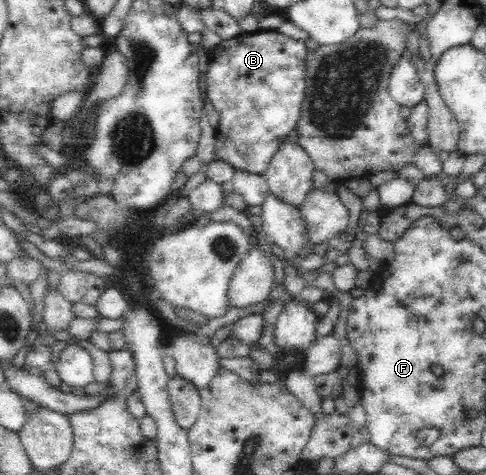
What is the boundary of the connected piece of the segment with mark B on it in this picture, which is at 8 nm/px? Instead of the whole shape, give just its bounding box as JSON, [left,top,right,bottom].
[206,30,309,174]

